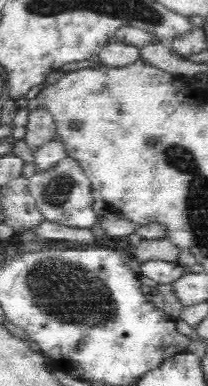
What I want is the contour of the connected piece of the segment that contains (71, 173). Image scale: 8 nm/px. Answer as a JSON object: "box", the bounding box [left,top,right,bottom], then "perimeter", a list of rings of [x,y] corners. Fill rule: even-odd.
{"box":[28,157,100,229],"perimeter":[[[65,157],[45,171],[38,172],[28,179],[28,190],[41,210],[44,221],[59,223],[67,227],[91,229],[99,222],[100,216],[93,210],[94,192],[92,185],[75,159]]]}

